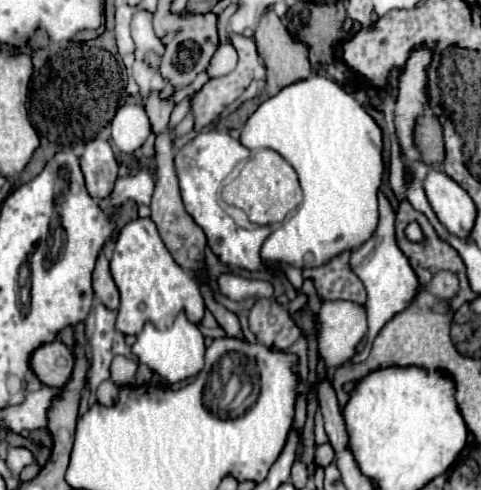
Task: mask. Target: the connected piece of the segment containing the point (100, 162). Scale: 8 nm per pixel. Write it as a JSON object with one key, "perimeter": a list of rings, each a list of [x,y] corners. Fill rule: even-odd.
{"perimeter":[[[100,138],[88,142],[84,154],[80,156],[80,166],[86,178],[88,194],[96,200],[108,198],[118,178],[118,164],[112,146]]]}

